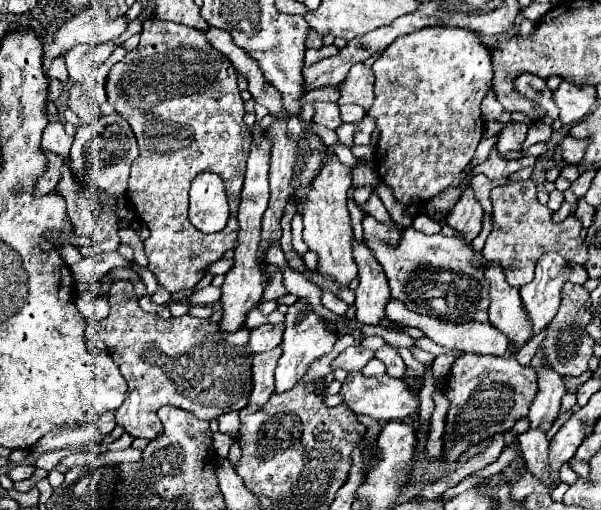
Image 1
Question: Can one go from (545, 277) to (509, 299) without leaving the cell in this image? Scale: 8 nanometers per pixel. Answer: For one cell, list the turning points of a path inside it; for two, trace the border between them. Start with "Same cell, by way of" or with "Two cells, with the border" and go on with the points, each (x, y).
Two cells, with the border (519, 289), (523, 309), (525, 310), (525, 313), (528, 313), (529, 323), (531, 323), (532, 335), (530, 336), (530, 339)

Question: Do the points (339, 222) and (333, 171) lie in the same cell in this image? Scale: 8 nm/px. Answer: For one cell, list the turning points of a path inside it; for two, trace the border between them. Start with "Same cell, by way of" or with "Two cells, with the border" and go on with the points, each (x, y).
Same cell, by way of (339, 196)

